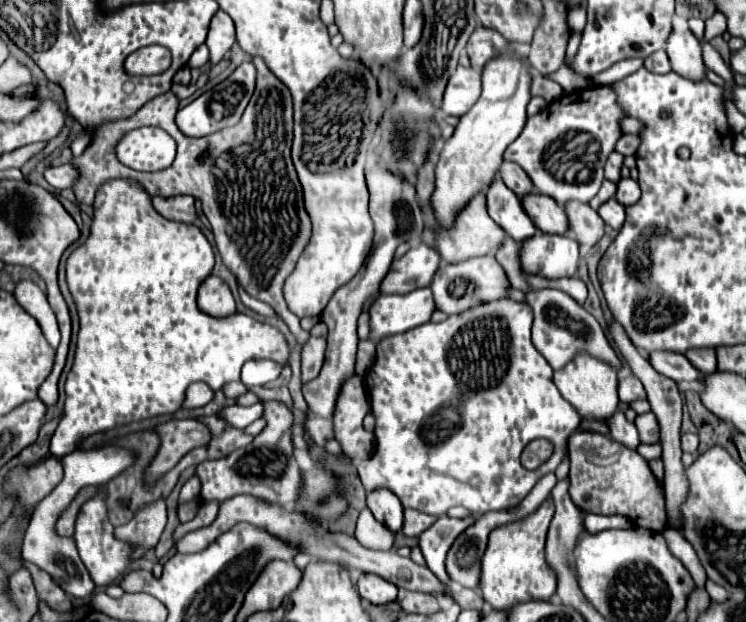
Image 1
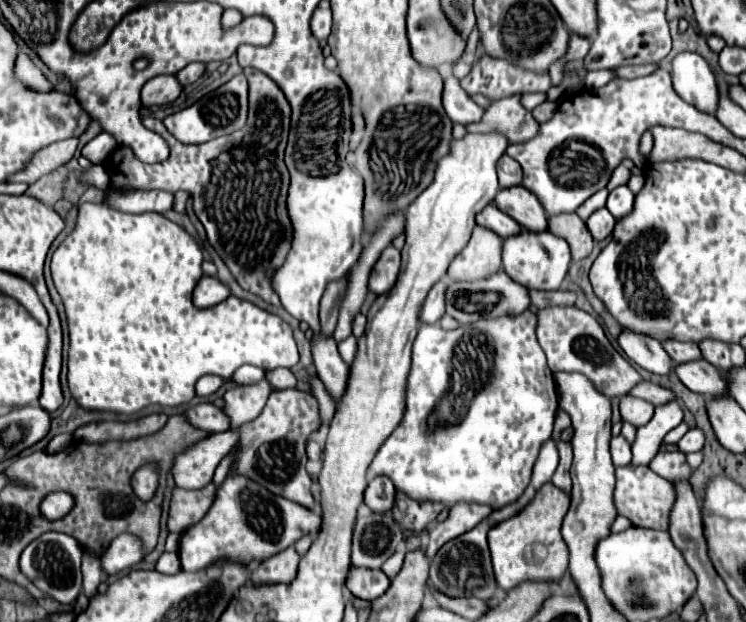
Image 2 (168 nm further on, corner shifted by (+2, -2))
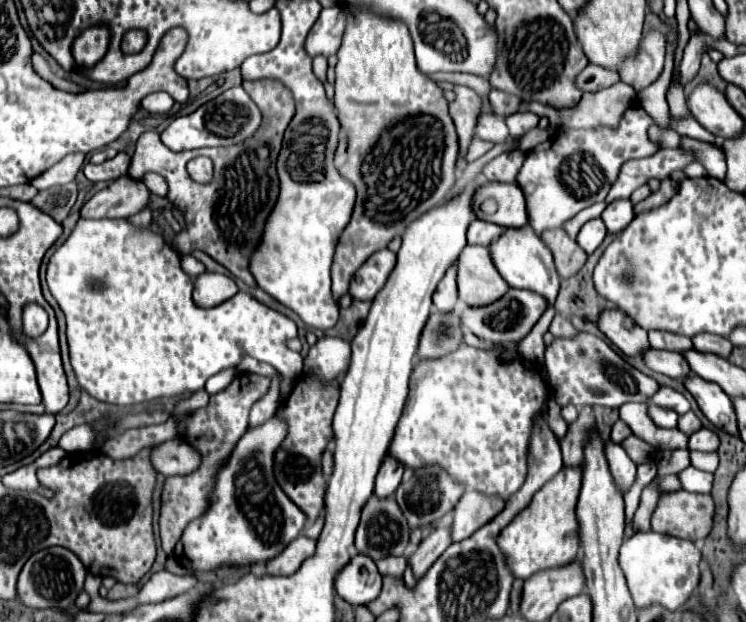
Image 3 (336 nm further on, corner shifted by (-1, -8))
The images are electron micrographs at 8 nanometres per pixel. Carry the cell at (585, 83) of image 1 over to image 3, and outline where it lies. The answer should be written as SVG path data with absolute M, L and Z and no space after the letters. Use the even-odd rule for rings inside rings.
M497 89L491 91L489 103L491 103L491 113L501 117L509 117L519 109L519 99L515 95L505 95L503 91L497 91Z

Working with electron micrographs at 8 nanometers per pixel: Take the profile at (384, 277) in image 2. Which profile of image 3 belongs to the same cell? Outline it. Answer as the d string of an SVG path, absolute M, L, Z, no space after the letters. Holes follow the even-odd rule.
M389 249L373 253L351 279L349 285L351 297L359 301L371 301L383 289L389 273L395 267L395 259L397 259L395 253L391 253Z

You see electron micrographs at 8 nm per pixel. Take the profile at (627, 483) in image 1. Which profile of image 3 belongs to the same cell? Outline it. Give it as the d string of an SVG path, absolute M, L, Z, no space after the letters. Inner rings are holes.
M677 491L661 495L651 517L651 529L679 539L701 541L711 533L715 503L711 495Z

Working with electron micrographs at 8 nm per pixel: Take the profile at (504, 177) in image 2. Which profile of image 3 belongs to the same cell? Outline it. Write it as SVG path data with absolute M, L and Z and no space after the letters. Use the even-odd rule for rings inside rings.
M515 149L511 153L503 153L483 167L483 175L489 181L515 183L515 177L523 165L523 159L525 159L525 153L521 149Z

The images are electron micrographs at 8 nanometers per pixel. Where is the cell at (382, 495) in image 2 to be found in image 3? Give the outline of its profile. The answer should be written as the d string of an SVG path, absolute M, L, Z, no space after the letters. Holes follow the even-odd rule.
M385 455L383 463L381 463L381 469L377 473L377 481L375 481L375 495L381 495L381 497L389 497L395 493L395 489L399 487L401 483L401 475L403 475L405 467L393 457L393 455Z

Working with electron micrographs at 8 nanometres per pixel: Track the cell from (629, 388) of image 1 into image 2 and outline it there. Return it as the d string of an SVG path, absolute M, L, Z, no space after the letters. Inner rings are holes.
M640 381L638 385L634 385L630 389L630 395L632 397L638 397L638 399L644 399L648 403L652 403L654 407L656 405L664 405L664 403L670 403L674 399L674 393L660 387L660 385L654 385L650 381Z

